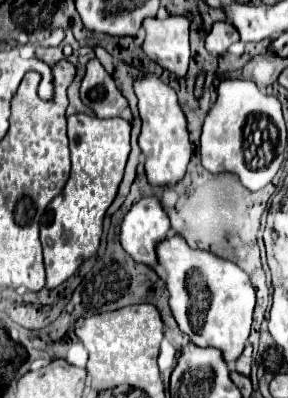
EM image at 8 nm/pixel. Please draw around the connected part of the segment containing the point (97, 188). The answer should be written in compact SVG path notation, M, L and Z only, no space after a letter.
M72 114L68 116L68 140L70 178L62 192L48 204L40 224L48 290L66 282L86 258L96 254L100 246L104 214L116 198L130 154L130 122L122 118L100 120L88 114Z

